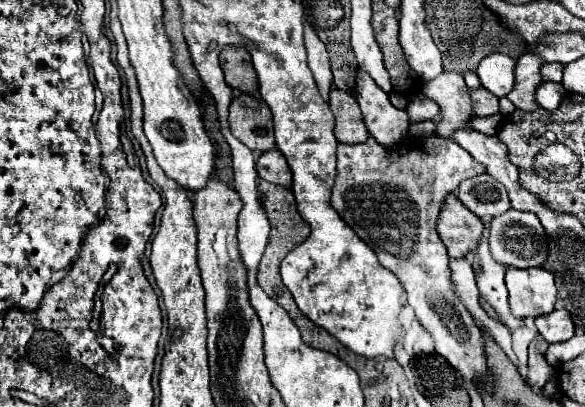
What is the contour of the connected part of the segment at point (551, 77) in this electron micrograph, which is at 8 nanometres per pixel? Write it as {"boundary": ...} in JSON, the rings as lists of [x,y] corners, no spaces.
{"boundary":[[[543,63],[543,67],[541,67],[543,81],[561,83],[561,75],[563,75],[563,65],[559,65],[559,63]]]}

